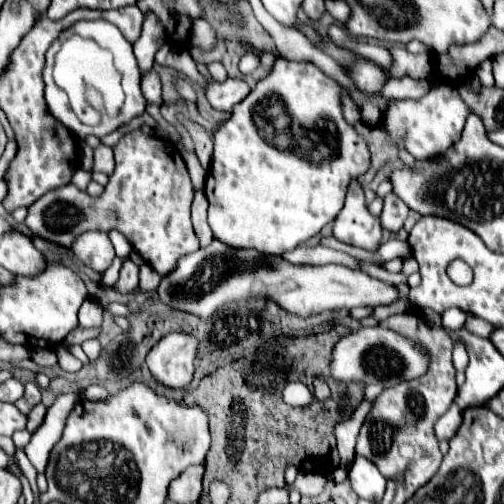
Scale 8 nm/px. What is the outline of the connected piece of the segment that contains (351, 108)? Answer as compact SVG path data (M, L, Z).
M344 92L344 118L354 126L360 120L360 112L356 108L356 104L350 100L348 92Z

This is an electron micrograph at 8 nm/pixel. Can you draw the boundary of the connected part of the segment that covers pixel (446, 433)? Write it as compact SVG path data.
M452 404L448 408L448 412L436 422L436 436L442 440L442 438L452 438L458 430L462 422L462 410L458 408L458 404Z

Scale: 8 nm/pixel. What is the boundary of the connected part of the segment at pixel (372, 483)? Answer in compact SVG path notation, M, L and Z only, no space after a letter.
M358 454L350 466L350 484L358 498L370 502L380 502L386 490L386 478L370 460L364 460L364 456Z

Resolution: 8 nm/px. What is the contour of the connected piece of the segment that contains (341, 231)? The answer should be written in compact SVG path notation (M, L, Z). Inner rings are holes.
M358 180L352 182L346 204L334 220L334 238L366 250L376 250L380 246L382 226L380 220L368 212Z

